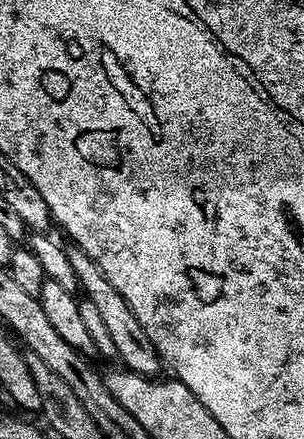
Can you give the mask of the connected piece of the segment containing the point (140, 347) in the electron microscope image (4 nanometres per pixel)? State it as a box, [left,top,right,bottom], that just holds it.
[65,247,163,378]

